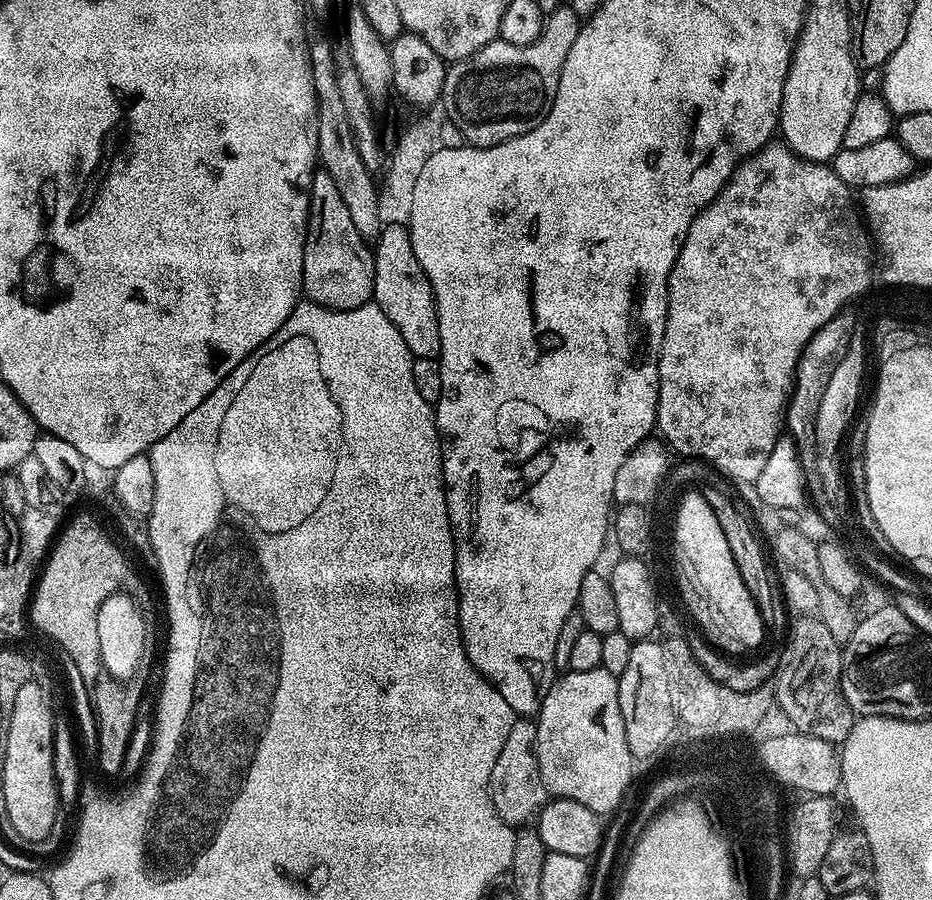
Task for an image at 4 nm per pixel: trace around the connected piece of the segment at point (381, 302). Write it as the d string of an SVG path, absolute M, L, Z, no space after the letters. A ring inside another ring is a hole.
M405 225L381 227L379 236L374 241L376 256L372 265L372 295L374 302L394 322L394 330L402 334L402 342L411 350L413 357L437 358L442 346L438 330L436 296L430 286L430 278L422 270L422 262L414 258L412 234Z

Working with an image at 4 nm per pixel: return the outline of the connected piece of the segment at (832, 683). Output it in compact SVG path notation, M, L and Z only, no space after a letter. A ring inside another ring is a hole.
M800 614L791 621L795 628L812 628L812 636L786 636L783 641L784 648L780 652L780 657L784 659L783 666L776 667L775 680L784 680L784 670L794 670L800 666L800 718L786 718L787 723L797 732L802 732L806 736L822 738L834 746L843 745L844 739L850 734L854 723L854 713L851 706L846 702L846 698L840 689L840 661L842 659L841 641L826 630L824 623L820 621L819 615Z

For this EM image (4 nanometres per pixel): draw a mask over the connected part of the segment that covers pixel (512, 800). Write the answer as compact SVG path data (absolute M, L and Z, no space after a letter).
M517 717L514 726L510 728L502 744L502 751L494 762L488 787L495 812L507 824L523 825L544 808L548 795L541 780L541 771L538 770L537 726L531 717Z

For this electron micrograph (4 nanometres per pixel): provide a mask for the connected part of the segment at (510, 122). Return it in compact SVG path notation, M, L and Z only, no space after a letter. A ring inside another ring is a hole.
M559 6L545 15L542 34L530 46L510 46L510 42L494 39L482 50L478 50L466 60L455 61L448 68L444 79L444 95L442 109L449 121L462 130L465 141L473 148L489 148L495 144L506 142L510 138L518 138L530 130L534 130L550 114L550 106L554 106L554 94L558 94L558 78L562 78L562 66L566 62L566 54L570 54L570 46L578 39L582 17L574 14L567 6Z

